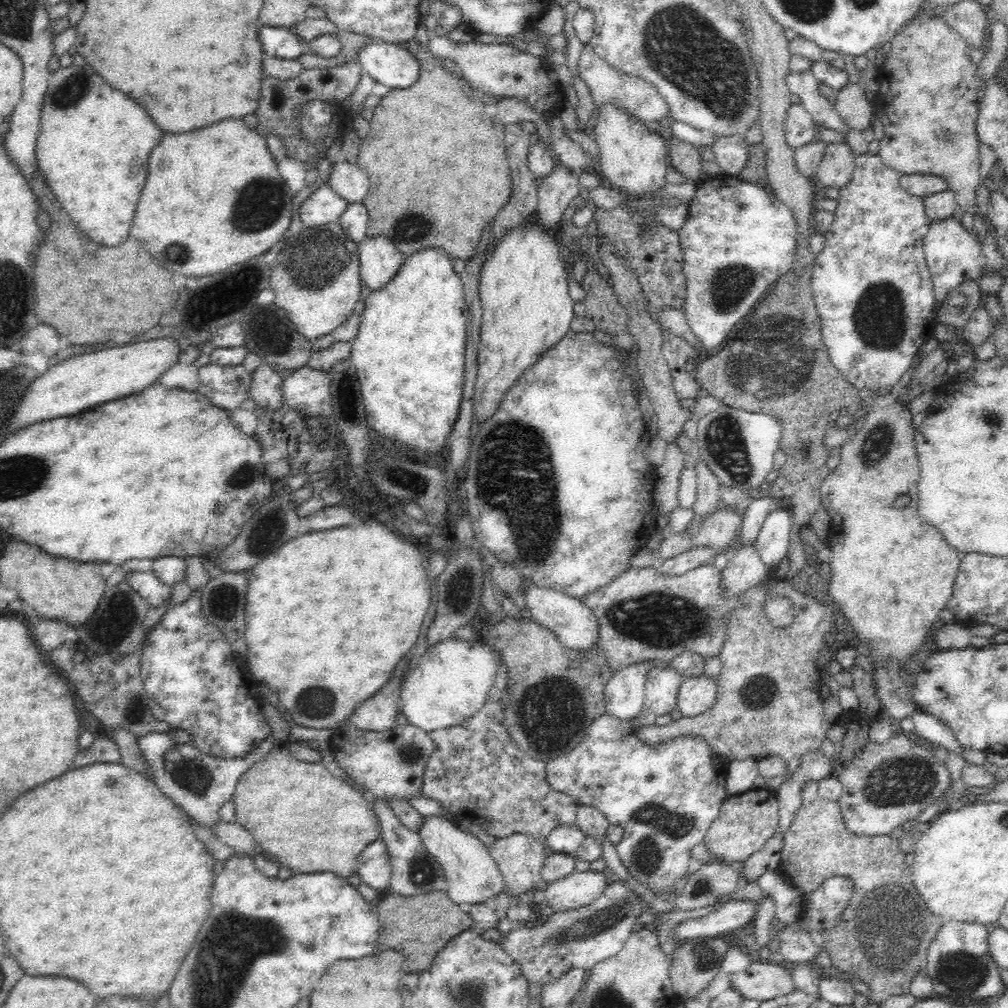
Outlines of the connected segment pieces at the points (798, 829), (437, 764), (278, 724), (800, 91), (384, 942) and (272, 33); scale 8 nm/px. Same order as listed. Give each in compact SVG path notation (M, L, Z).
M808 780L801 788L801 803L788 833L783 834L782 862L780 868L786 873L792 887L803 895L818 889L828 878L846 875L854 882L854 908L845 908L837 918L838 926L821 927L818 940L828 953L831 966L849 972L854 979L867 984L870 1003L880 1005L896 995L908 994L912 978L926 967L928 944L938 934L934 916L926 910L926 902L913 883L910 867L904 861L906 853L899 847L899 840L891 835L877 837L854 836L844 827L838 802L826 800L819 795L819 782Z
M500 660L494 686L488 700L462 724L428 733L434 743L432 756L422 770L424 784L421 795L440 804L445 813L458 823L480 826L495 839L526 834L545 845L552 830L577 826L577 809L574 799L555 793L546 783L546 764L536 758L526 758L514 743L506 727L504 702L507 668Z
M268 701L260 703L276 744L265 760L239 779L232 798L236 804L235 822L254 836L264 852L294 872L334 871L337 876L349 878L357 872L358 855L381 836L379 819L369 799L330 775L324 765L290 757L286 743L292 722Z
M790 69L786 74L785 85L789 92L799 97L800 103L810 112L817 125L848 134L851 128L842 122L835 111L835 106L826 97L820 95L818 84L818 80L809 70L794 72Z
M442 890L414 896L400 896L395 892L384 892L374 903L378 917L380 936L373 954L392 949L405 956L404 973L414 974L430 968L434 955L446 946L455 935L472 928L473 921L464 907L451 901Z
M260 25L257 33L264 55L287 60L295 60L300 56L302 40L288 28Z

